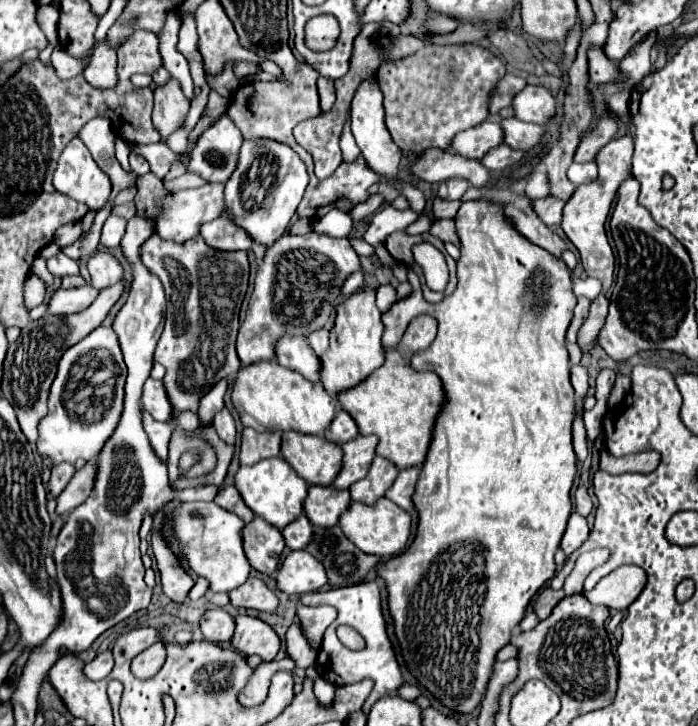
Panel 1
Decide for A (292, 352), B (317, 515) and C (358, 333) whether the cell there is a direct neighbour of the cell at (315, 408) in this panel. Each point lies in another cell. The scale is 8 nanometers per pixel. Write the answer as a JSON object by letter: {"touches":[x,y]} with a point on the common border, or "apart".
{"A":{"touches":[296,372]},"B":"apart","C":{"touches":[327,392]}}

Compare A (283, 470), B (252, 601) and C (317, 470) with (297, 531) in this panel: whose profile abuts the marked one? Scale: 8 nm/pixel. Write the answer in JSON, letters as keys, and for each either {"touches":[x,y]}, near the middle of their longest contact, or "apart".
{"A":{"touches":[292,521]},"B":"apart","C":"apart"}

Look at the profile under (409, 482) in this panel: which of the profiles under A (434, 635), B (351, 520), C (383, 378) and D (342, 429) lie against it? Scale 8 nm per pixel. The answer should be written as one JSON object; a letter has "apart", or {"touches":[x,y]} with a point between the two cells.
{"A":{"touches":[415,490]},"B":{"touches":[397,504]},"C":{"touches":[408,467]},"D":"apart"}

